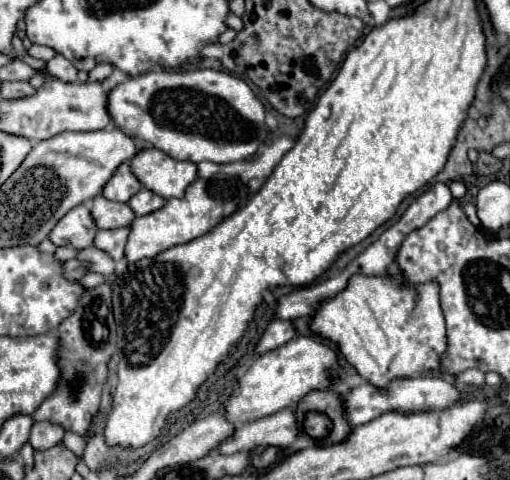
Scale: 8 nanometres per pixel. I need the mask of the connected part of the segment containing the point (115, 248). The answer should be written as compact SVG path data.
M120 227L120 229L112 229L112 231L100 229L96 233L94 247L110 253L114 261L122 261L124 259L124 247L128 241L128 233L130 233L130 227Z

